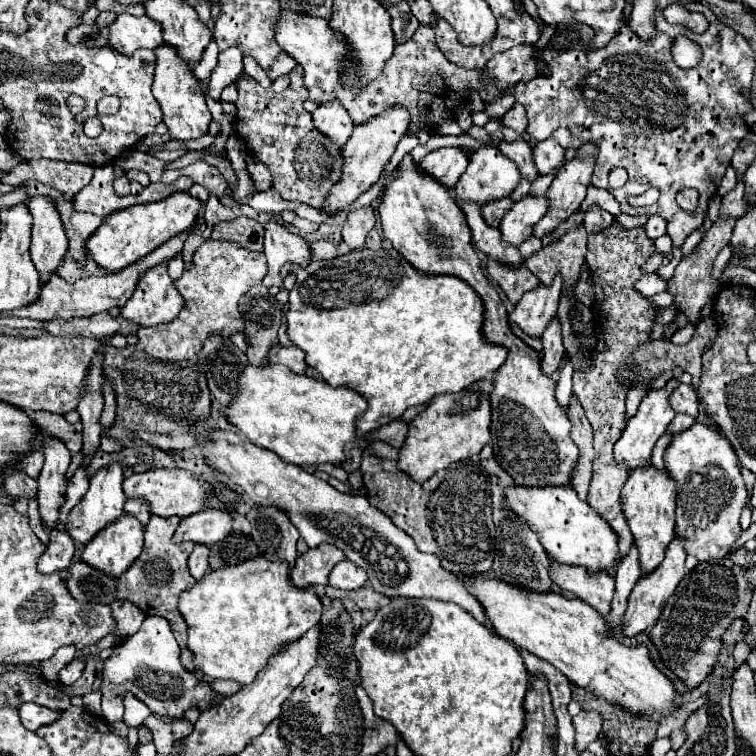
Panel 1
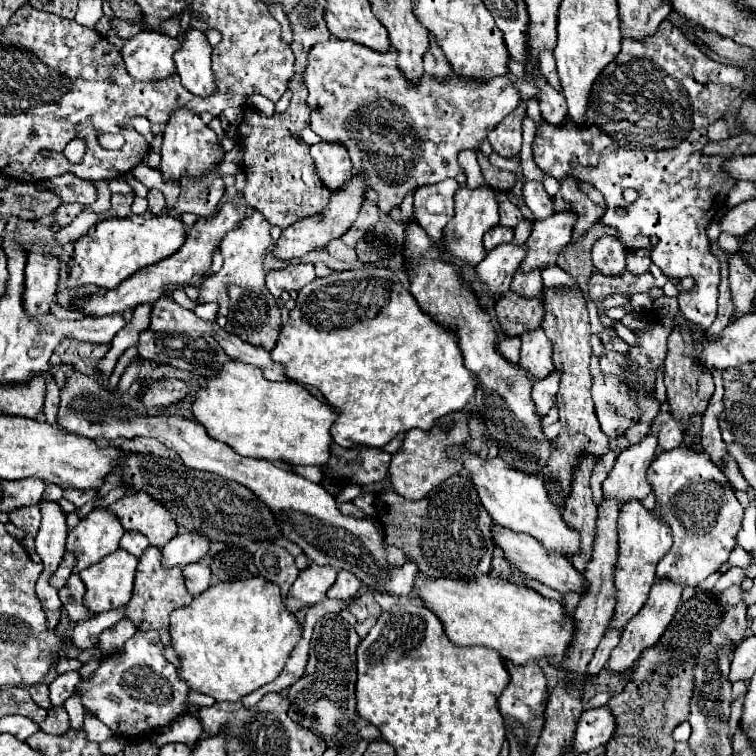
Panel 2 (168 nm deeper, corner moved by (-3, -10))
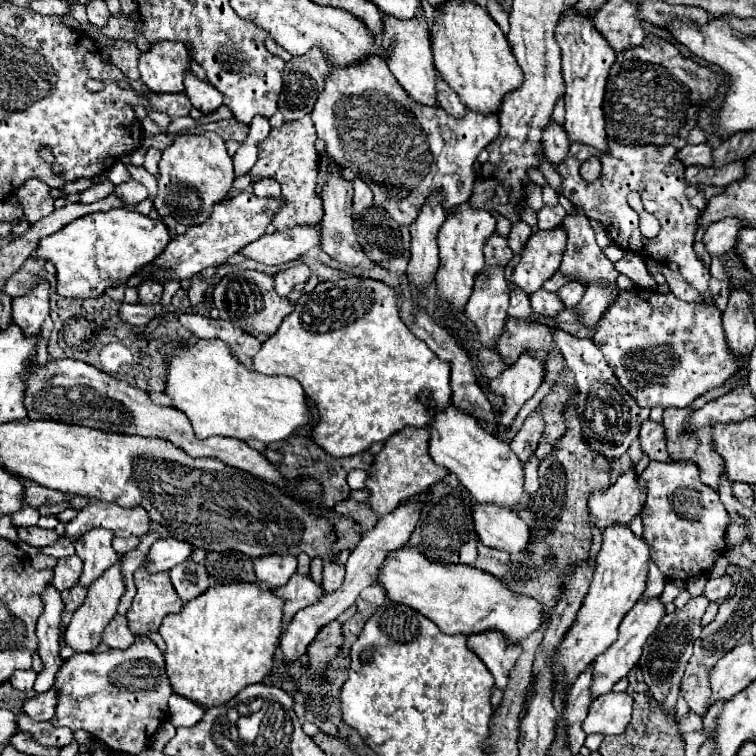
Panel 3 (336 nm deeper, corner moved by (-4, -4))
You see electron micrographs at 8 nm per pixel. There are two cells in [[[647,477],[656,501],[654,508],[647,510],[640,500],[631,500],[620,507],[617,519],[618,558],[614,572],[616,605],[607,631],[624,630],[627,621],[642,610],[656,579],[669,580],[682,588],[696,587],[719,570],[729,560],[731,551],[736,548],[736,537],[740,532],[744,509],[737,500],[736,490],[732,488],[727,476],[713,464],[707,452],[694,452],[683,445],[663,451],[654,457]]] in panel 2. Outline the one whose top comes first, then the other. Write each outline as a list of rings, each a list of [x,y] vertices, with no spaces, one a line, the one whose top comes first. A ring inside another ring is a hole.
[[[683,445],[680,448],[663,451],[654,457],[647,471],[647,477],[656,501],[652,513],[667,523],[673,537],[671,548],[657,563],[656,579],[669,580],[682,588],[696,587],[719,570],[729,560],[731,551],[736,548],[736,537],[740,532],[744,515],[743,506],[735,496],[736,490],[732,488],[722,469],[713,464],[707,452],[694,452]]]
[[[631,500],[620,507],[617,519],[618,558],[615,561],[614,586],[616,588],[613,616],[607,631],[623,631],[627,621],[642,610],[652,586],[656,581],[656,567],[672,546],[671,529],[666,522],[657,518],[652,509],[647,510],[640,500]]]

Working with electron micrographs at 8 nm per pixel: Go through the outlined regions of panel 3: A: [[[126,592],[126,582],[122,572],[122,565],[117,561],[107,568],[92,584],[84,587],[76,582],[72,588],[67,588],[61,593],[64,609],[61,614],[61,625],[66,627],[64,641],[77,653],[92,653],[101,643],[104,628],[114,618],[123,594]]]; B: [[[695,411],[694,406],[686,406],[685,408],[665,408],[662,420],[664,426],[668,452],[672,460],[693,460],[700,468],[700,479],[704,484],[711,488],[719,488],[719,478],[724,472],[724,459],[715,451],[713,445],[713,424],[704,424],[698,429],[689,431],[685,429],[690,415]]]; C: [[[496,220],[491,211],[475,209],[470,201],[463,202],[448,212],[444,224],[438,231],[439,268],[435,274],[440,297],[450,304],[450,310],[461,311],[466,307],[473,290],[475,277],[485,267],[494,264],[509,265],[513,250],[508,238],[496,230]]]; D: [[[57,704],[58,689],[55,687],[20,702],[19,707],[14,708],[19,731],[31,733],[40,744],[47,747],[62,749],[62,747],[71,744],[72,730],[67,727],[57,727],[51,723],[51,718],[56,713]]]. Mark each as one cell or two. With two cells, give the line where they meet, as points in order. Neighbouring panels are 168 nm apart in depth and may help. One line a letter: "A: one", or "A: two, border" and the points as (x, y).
A: two, border (87, 587), (83, 601), (71, 614), (66, 627)
B: one
C: two, border (494, 232), (483, 243), (482, 252), (485, 266)
D: two, border (19, 707), (37, 721), (50, 721)

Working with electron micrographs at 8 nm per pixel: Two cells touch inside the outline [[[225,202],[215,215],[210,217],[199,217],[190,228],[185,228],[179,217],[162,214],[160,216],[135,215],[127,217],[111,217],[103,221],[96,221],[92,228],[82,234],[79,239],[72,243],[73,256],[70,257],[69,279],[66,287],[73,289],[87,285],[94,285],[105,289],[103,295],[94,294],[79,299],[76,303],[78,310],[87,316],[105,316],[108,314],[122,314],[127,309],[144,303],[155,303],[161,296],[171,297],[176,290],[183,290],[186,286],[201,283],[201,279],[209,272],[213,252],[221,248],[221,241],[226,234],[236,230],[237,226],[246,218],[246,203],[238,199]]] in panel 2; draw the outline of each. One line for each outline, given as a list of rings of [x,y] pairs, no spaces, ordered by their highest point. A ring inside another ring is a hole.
[[[231,199],[225,202],[215,215],[210,217],[199,217],[199,219],[186,229],[185,242],[171,257],[159,261],[152,266],[146,266],[141,270],[137,270],[135,274],[126,278],[117,288],[106,290],[103,295],[94,294],[79,299],[76,303],[78,310],[87,316],[105,316],[108,314],[122,314],[127,309],[135,309],[135,307],[144,303],[155,303],[161,296],[167,295],[171,297],[171,293],[176,290],[183,290],[186,286],[201,283],[201,279],[209,272],[211,266],[211,258],[213,252],[217,248],[221,248],[221,241],[226,234],[236,230],[237,226],[246,218],[246,203],[238,199],[234,202]]]
[[[130,214],[127,217],[96,221],[86,234],[82,234],[72,243],[73,256],[69,259],[69,279],[66,287],[73,289],[94,285],[105,291],[117,288],[137,270],[171,257],[184,244],[185,237],[186,228],[182,220],[172,215]]]

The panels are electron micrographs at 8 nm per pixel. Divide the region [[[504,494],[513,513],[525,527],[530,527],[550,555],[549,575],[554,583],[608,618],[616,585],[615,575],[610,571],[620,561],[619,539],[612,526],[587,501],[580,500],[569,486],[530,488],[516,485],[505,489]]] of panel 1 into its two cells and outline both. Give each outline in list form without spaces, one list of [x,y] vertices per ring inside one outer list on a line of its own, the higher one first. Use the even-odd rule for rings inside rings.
[[[516,485],[504,490],[506,502],[525,527],[536,534],[551,561],[581,566],[590,576],[611,571],[620,561],[616,531],[587,501],[580,500],[569,486],[524,487]]]
[[[550,561],[549,575],[562,590],[569,590],[575,598],[590,604],[602,617],[609,617],[615,593],[615,575],[604,571],[590,576],[581,566],[560,564],[559,561]]]

